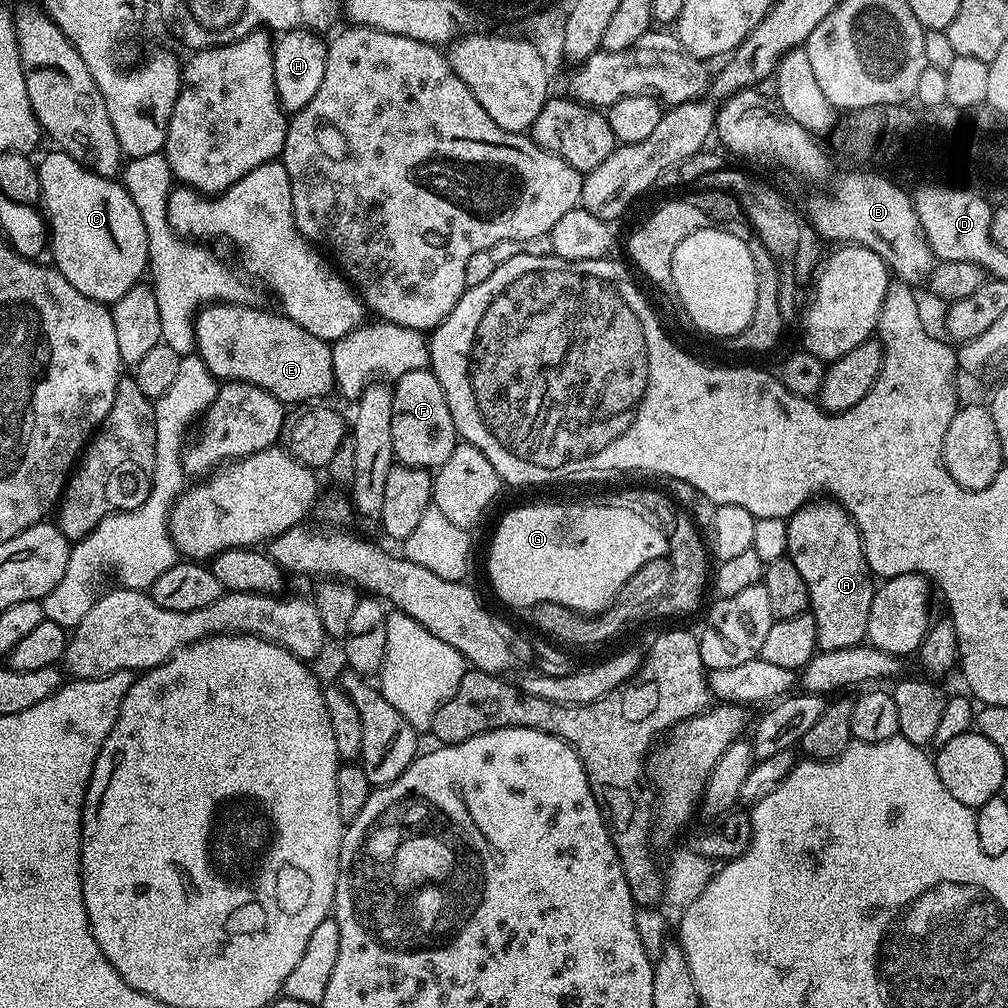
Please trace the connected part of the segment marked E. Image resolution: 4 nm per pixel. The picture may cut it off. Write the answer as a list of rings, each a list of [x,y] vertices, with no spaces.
[[[251,303],[209,304],[196,313],[195,351],[220,382],[253,384],[266,390],[285,406],[300,406],[305,402],[316,402],[319,396],[328,396],[332,387],[337,387],[332,361],[332,346],[329,341],[314,338],[310,330],[302,330],[298,322],[279,311],[267,312],[264,308],[251,308]]]

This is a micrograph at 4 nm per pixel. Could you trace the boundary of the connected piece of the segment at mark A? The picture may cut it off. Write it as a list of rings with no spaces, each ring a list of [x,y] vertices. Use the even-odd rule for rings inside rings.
[[[809,502],[787,519],[786,556],[802,574],[802,582],[806,582],[816,623],[816,646],[821,652],[846,650],[846,646],[865,643],[874,591],[874,577],[860,546],[860,531],[841,504],[827,503]]]

